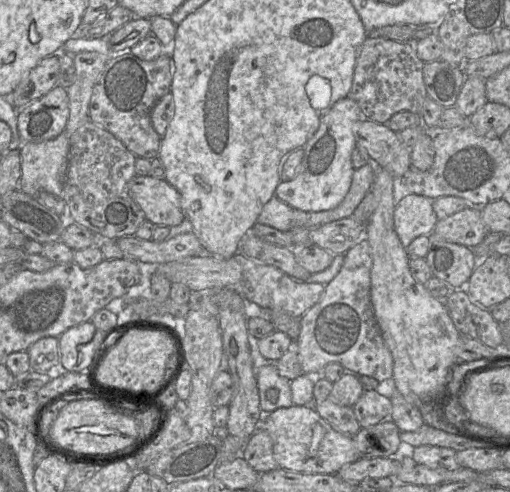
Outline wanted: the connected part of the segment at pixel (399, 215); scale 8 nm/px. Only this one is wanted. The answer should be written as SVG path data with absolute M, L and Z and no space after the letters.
M409 194L395 204L394 228L405 248L415 238L433 232L438 218L432 201L422 195Z

